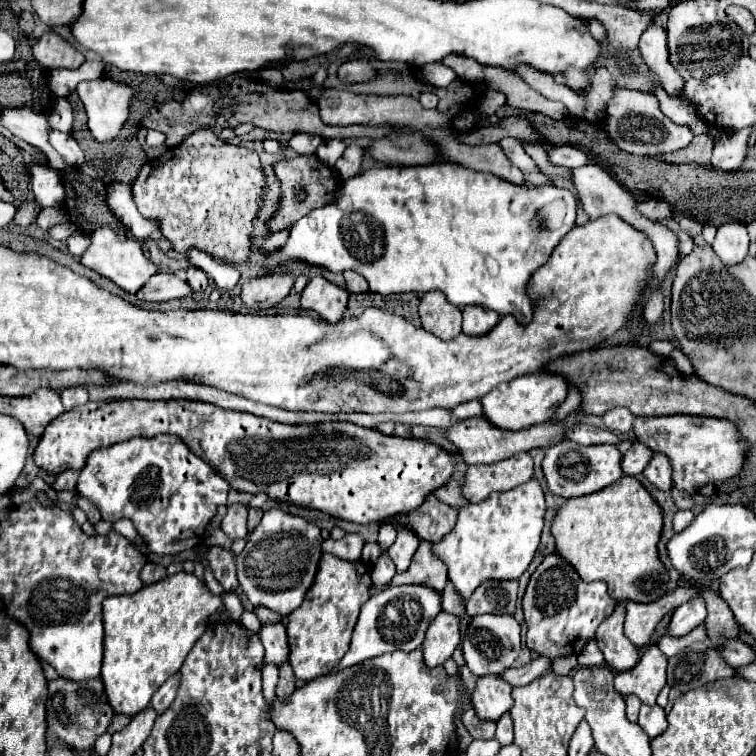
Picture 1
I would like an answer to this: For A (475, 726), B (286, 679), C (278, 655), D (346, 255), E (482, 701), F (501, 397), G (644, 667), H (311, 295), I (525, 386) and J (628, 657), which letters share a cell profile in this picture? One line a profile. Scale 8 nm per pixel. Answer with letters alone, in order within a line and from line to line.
A
B
C
D
E
F I
G
H
J

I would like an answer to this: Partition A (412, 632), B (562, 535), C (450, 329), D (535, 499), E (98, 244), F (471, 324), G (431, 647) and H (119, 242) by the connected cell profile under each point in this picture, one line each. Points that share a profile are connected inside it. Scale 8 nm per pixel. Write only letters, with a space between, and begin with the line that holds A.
A
B
C
D
E H
F
G

